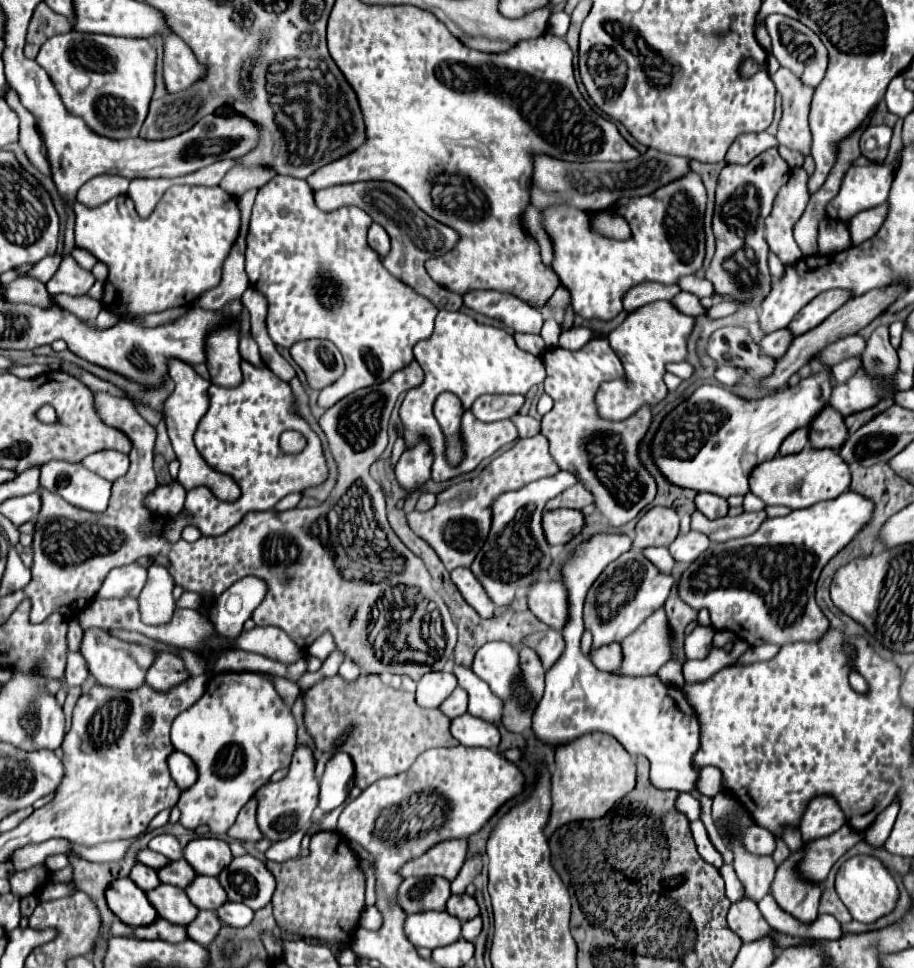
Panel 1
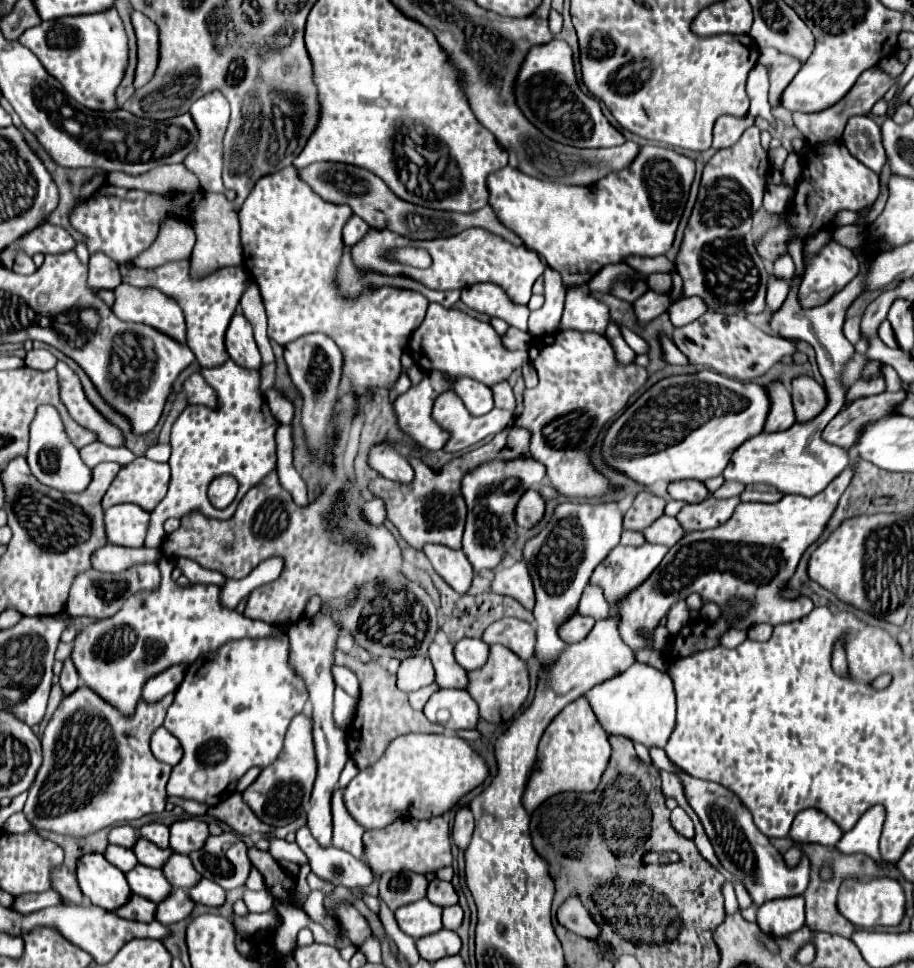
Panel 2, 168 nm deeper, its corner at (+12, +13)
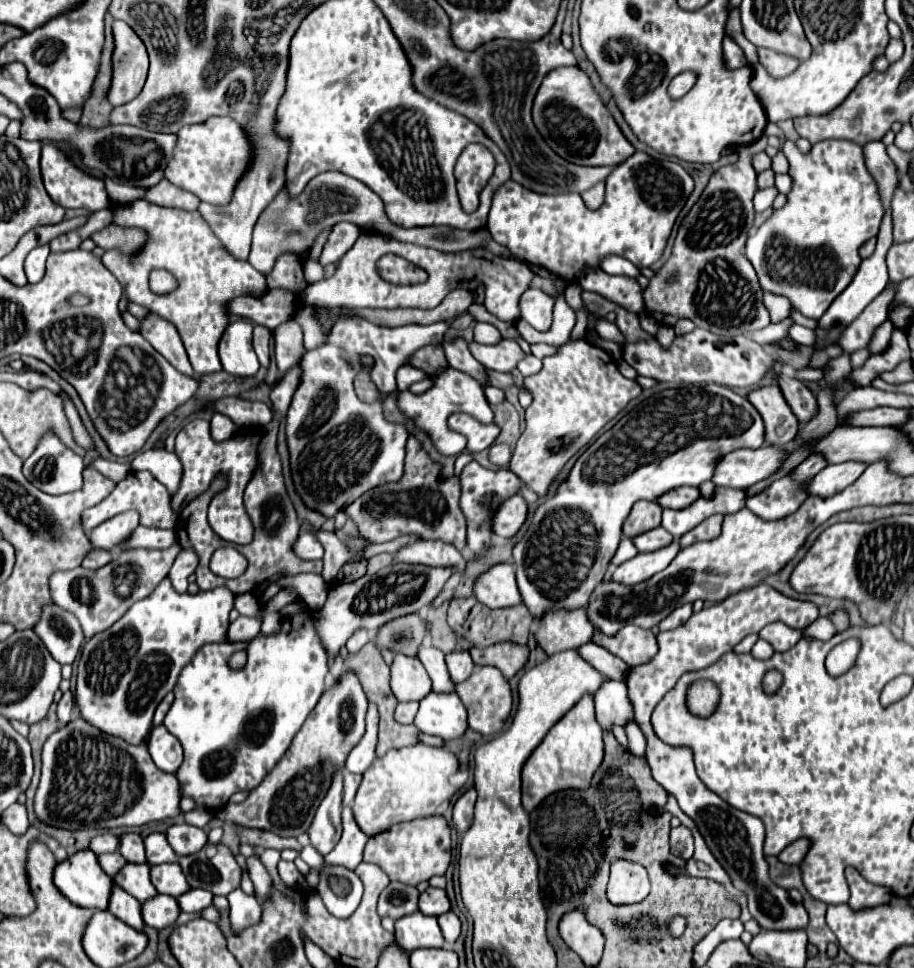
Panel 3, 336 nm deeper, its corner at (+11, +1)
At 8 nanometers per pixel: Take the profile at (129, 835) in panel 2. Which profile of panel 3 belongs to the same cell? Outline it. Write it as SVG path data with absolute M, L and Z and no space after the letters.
M110 832L94 836L94 840L90 840L90 850L96 852L96 854L116 852L116 850L118 850L118 836L114 836L114 834L110 834Z

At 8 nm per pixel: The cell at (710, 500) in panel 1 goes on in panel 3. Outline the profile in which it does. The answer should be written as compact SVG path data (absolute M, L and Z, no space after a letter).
M682 486L682 488L674 488L674 490L666 492L666 494L662 494L658 498L658 504L662 508L676 508L676 510L680 510L680 508L690 506L698 496L700 496L700 490L698 488Z

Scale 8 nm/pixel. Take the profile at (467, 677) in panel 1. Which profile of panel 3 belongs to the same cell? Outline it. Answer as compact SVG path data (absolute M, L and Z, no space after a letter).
M420 646L416 656L424 664L424 668L426 668L426 672L432 680L432 690L434 692L452 692L454 690L454 684L450 682L442 650L438 650L434 646Z

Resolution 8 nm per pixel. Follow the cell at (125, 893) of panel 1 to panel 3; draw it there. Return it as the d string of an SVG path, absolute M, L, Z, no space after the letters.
M76 852L54 866L54 886L76 906L106 910L112 890L112 878L102 872L96 854Z

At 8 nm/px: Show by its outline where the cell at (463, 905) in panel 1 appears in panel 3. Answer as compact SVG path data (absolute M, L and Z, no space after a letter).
M428 886L428 890L420 894L418 910L422 914L428 914L428 916L440 916L440 914L444 914L444 912L450 910L450 900L448 900L448 896L446 896L444 890Z

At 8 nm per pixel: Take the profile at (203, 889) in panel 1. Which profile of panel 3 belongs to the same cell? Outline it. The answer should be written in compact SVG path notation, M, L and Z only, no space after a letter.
M178 862L152 866L150 868L150 880L160 894L168 894L174 898L190 890L190 886L186 884L186 876L182 874L182 868L178 866Z

